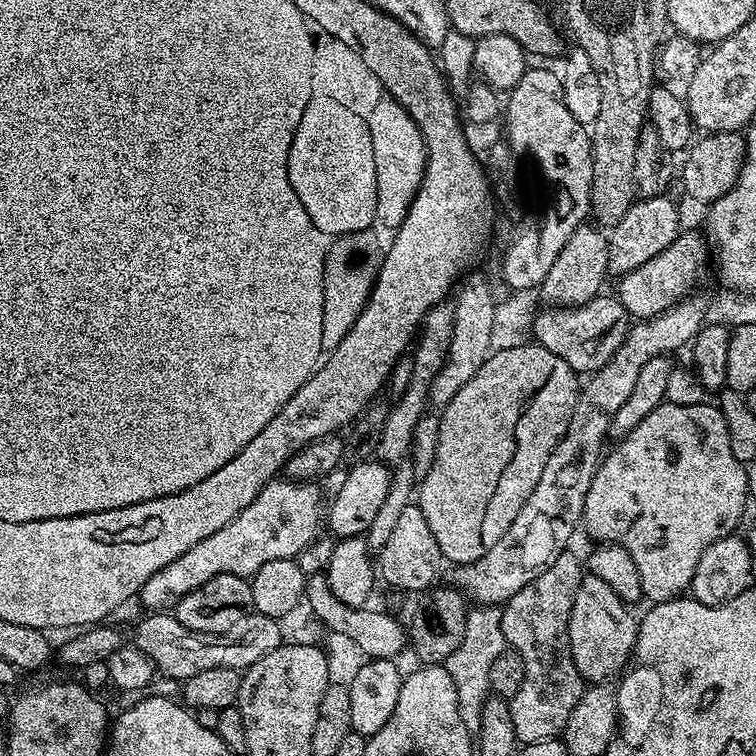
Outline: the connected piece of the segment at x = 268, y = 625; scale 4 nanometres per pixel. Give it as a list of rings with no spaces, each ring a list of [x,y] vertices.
[[[257,611],[225,632],[190,630],[190,626],[182,626],[182,622],[178,622],[172,614],[148,614],[145,617],[136,628],[135,647],[152,660],[155,671],[161,677],[181,682],[194,678],[194,674],[202,670],[214,670],[214,666],[243,670],[258,662],[258,658],[266,658],[270,650],[280,647],[282,643],[281,621]]]

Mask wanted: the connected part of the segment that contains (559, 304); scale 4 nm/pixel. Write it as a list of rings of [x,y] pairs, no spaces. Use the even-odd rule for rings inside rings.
[[[585,222],[574,234],[570,234],[566,246],[558,253],[550,274],[540,283],[540,298],[545,305],[554,308],[577,308],[579,304],[588,304],[601,295],[604,279],[609,279],[607,266],[608,236],[600,233],[599,227]]]

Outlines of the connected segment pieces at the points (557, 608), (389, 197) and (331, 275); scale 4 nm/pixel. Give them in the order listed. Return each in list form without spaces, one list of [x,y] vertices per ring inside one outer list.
[[[566,550],[534,578],[534,582],[526,582],[518,594],[514,594],[500,608],[502,614],[502,634],[509,643],[510,649],[517,651],[525,663],[525,678],[521,689],[510,699],[508,709],[510,718],[514,722],[514,734],[521,745],[537,744],[543,740],[555,740],[563,733],[570,714],[574,714],[574,706],[584,693],[586,682],[582,674],[578,674],[578,666],[574,666],[574,658],[570,650],[570,610],[574,610],[574,594],[578,594],[578,586],[586,575],[582,560]]]
[[[398,101],[380,104],[372,112],[372,144],[376,144],[377,225],[395,230],[402,226],[412,199],[424,181],[424,168],[428,164],[428,151],[424,135],[418,130],[410,114]]]
[[[364,231],[341,236],[329,245],[323,278],[322,342],[326,350],[336,348],[349,333],[376,284],[384,252],[373,234]]]

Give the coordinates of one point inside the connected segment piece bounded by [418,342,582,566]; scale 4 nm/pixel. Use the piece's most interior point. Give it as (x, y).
(497, 433)

